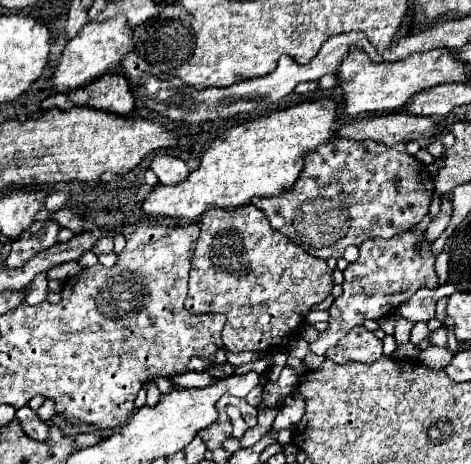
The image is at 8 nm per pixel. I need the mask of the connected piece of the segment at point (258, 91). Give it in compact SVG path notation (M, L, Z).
M361 32L339 34L339 36L329 38L321 46L319 54L309 64L301 66L293 58L281 56L277 70L271 72L269 76L261 76L261 78L253 78L253 80L243 80L243 82L237 82L237 84L227 86L227 88L215 88L213 86L213 88L203 88L203 90L197 90L193 86L185 86L179 78L161 74L149 62L139 58L135 52L127 54L121 64L123 64L123 70L127 72L127 78L129 78L131 84L139 84L141 78L143 78L143 96L141 96L141 100L143 100L143 104L149 110L155 110L161 116L171 118L171 120L183 120L183 122L197 122L199 124L199 122L211 122L211 120L219 120L219 118L229 118L229 116L235 116L235 114L241 114L241 112L247 112L247 114L249 112L263 112L273 102L277 102L277 100L285 98L289 92L293 92L293 88L299 82L319 80L321 76L325 76L329 72L337 72L337 66L341 64L341 58L345 58L349 54L351 46L359 46L359 48L365 50L369 44L371 42Z

